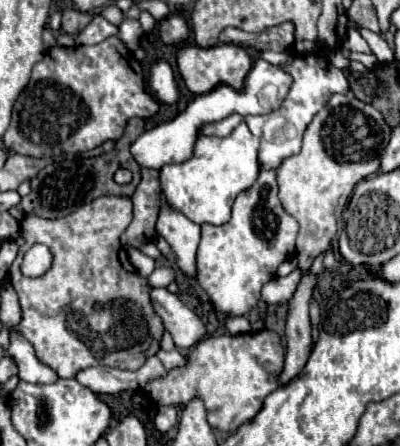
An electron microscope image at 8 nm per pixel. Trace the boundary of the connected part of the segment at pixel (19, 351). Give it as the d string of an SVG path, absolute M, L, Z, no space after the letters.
M16 332L10 334L8 356L16 362L20 380L34 382L34 384L50 384L58 380L58 374L54 374L54 370L50 370L36 358L32 344L22 334Z

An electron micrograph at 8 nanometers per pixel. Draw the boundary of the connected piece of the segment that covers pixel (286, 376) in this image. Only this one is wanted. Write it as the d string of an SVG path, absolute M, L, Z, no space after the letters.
M304 274L290 302L290 314L286 320L286 364L280 374L282 384L294 380L310 358L312 336L310 336L308 302L310 302L314 284L316 284L316 278L312 274Z

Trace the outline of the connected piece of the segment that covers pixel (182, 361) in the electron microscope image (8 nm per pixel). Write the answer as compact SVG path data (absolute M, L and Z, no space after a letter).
M160 350L160 352L158 352L158 358L162 360L162 364L164 364L168 370L178 368L178 366L183 366L187 363L187 357L182 354L182 352L178 352L178 350L172 350L172 352Z

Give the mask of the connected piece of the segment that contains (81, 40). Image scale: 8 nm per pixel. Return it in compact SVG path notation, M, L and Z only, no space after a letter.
M96 14L92 18L92 22L78 34L76 44L98 44L98 42L102 42L108 36L114 36L114 34L118 34L118 26L106 22L106 18Z

